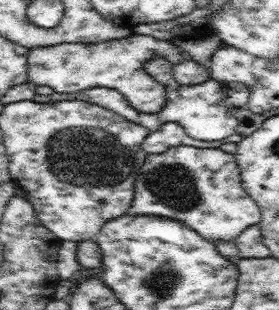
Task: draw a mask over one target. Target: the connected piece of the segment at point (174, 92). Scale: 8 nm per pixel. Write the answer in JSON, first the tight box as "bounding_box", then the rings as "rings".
{"bounding_box":[32,56,238,142],"rings":[[[155,56],[149,58],[145,62],[145,69],[148,71],[150,77],[165,90],[167,102],[162,107],[160,112],[156,114],[148,114],[147,112],[140,112],[133,106],[130,106],[128,100],[115,89],[104,87],[96,87],[87,90],[81,90],[76,93],[54,93],[53,95],[35,95],[32,100],[34,102],[42,102],[42,104],[63,102],[64,100],[82,100],[83,102],[91,102],[105,109],[111,110],[114,113],[121,114],[130,122],[137,125],[144,126],[148,131],[158,130],[164,123],[177,122],[184,130],[196,140],[206,140],[212,142],[213,140],[224,140],[231,134],[236,132],[238,126],[238,118],[236,118],[229,108],[226,106],[223,98],[223,90],[221,83],[212,78],[196,85],[185,85],[175,81],[173,75],[173,64],[163,56]]]}

